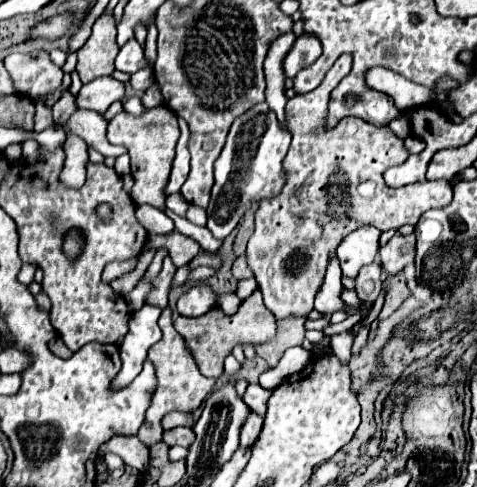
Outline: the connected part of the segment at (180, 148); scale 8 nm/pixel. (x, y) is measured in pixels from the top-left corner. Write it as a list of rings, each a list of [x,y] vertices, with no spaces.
[[[178,117],[178,125],[180,125],[180,139],[176,145],[176,159],[174,159],[174,167],[170,173],[170,181],[166,185],[166,195],[180,191],[190,173],[190,149],[188,149],[190,127],[182,117]]]

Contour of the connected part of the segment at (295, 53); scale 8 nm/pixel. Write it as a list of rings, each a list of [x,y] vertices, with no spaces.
[[[302,33],[294,47],[290,49],[288,57],[284,59],[284,73],[286,77],[294,77],[298,71],[302,71],[304,67],[308,67],[310,63],[314,63],[322,53],[322,43],[316,35],[306,35]]]

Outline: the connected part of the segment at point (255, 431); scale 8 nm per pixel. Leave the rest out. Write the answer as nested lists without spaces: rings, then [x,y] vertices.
[[[252,413],[250,419],[242,425],[240,445],[242,445],[242,447],[252,447],[254,441],[258,439],[258,435],[260,435],[260,429],[262,429],[262,419],[260,419],[256,413]]]

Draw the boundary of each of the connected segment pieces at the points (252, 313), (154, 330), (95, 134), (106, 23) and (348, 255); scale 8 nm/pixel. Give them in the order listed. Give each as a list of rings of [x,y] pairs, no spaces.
[[[254,289],[248,299],[244,299],[234,315],[226,315],[218,305],[212,307],[206,315],[200,317],[186,317],[178,315],[174,319],[176,331],[186,339],[188,349],[192,351],[202,375],[206,377],[220,377],[224,373],[224,359],[232,353],[236,345],[260,345],[276,337],[278,325],[274,313],[264,305],[262,291]]]
[[[144,305],[140,311],[132,313],[130,329],[120,345],[122,369],[112,379],[114,389],[126,387],[142,371],[142,365],[146,361],[146,353],[148,353],[150,345],[154,345],[162,337],[162,331],[158,327],[160,313],[162,311],[154,305]]]
[[[76,109],[70,115],[70,119],[64,123],[66,133],[84,139],[88,147],[96,149],[104,157],[110,157],[110,155],[118,157],[118,155],[126,153],[124,147],[112,145],[106,139],[106,127],[108,127],[108,121],[104,119],[102,113],[98,113],[98,111],[84,111],[84,109]]]
[[[100,15],[92,27],[90,39],[78,51],[78,73],[82,83],[90,83],[96,77],[112,75],[114,59],[118,55],[116,25],[112,15]]]
[[[364,225],[352,231],[338,247],[338,261],[346,277],[358,277],[360,269],[372,263],[378,255],[380,231],[376,227]]]

